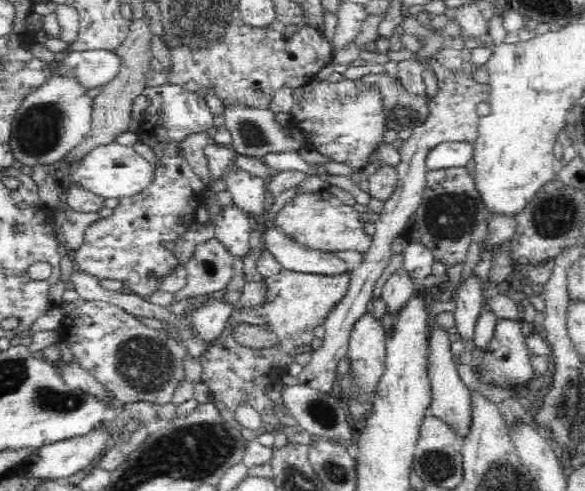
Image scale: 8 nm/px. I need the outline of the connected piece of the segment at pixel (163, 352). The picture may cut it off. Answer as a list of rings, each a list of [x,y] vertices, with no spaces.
[[[86,301],[63,317],[58,330],[74,361],[124,404],[148,401],[165,405],[185,377],[183,358],[188,349],[175,333],[149,328],[135,315],[110,303]]]

